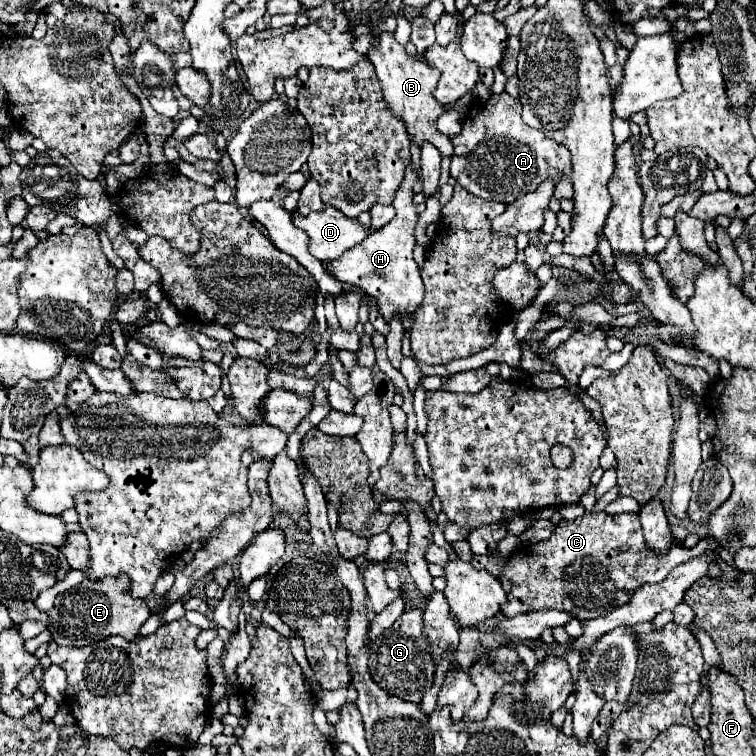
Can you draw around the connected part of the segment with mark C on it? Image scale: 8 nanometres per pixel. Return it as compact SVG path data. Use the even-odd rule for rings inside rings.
M586 512L576 520L562 520L548 540L538 544L522 544L504 564L504 574L512 582L512 592L502 604L502 612L512 618L518 614L538 612L544 608L572 612L578 620L592 616L606 616L612 608L620 608L640 584L654 584L664 580L678 564L702 554L712 540L700 540L698 546L686 550L672 544L666 554L656 554L648 548L638 514L608 514Z

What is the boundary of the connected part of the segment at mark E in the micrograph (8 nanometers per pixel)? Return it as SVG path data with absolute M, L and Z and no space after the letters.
M126 576L118 578L102 578L88 580L78 586L62 592L54 600L54 608L50 610L50 632L52 640L60 646L76 646L84 648L90 642L98 642L108 636L122 636L124 640L134 640L142 628L142 624L150 618L150 608L144 600L128 596L130 580Z

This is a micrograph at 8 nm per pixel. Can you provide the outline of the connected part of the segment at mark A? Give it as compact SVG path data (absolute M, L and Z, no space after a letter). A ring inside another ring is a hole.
M506 92L492 94L488 100L472 100L464 118L462 132L450 136L450 140L454 144L450 176L456 178L462 188L484 200L512 204L512 200L518 200L520 196L536 190L544 178L572 178L572 156L568 150L562 144L556 144L552 138L546 138L540 130L526 126L522 122L522 104Z

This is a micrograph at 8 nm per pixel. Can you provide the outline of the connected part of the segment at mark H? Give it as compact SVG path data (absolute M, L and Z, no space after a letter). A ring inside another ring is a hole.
M410 162L406 168L404 182L398 188L392 202L396 208L394 220L388 222L384 228L372 232L372 236L364 238L360 244L344 252L338 260L328 262L328 270L338 280L358 286L378 300L386 322L390 322L390 318L396 312L400 312L402 316L406 316L408 312L414 312L424 298L424 284L420 280L420 270L412 258L412 250L416 246L414 230L418 224L418 208L414 204L414 190L412 190L416 182L418 182L418 172Z

